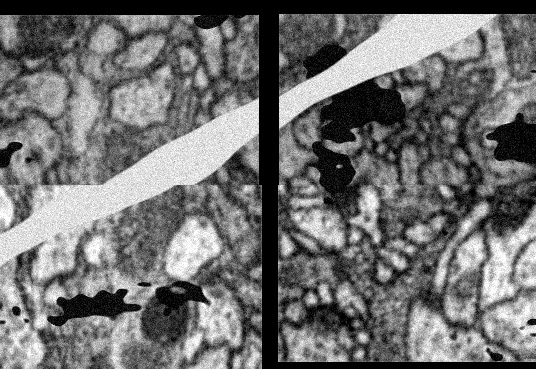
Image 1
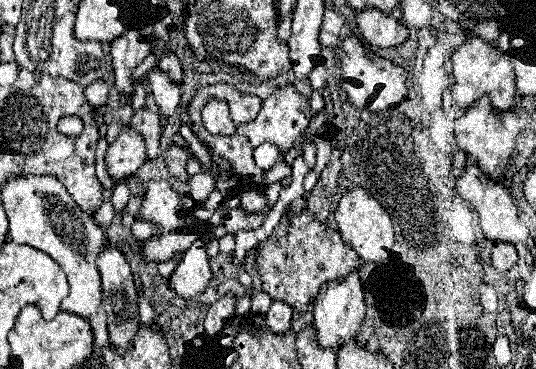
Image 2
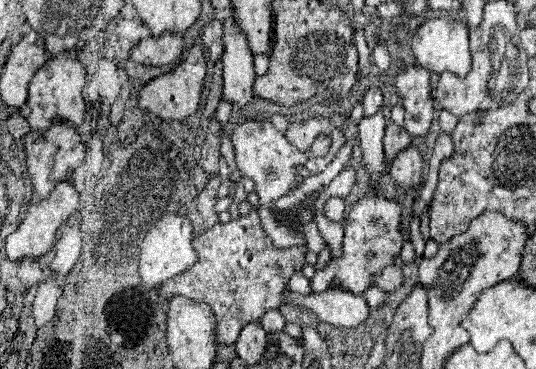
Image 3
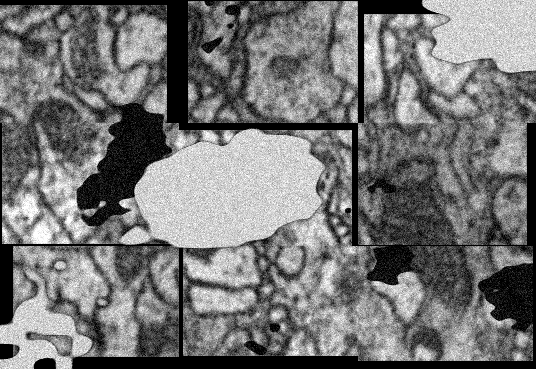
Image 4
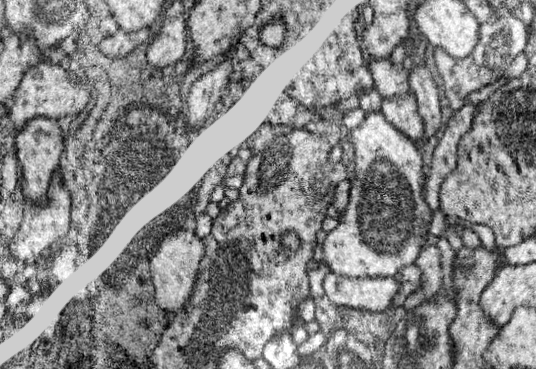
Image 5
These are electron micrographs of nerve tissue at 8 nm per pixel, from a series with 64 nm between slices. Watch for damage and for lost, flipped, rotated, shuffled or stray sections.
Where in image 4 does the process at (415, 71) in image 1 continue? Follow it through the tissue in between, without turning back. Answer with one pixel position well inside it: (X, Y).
(162, 100)

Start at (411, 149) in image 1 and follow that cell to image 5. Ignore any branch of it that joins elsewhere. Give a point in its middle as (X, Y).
(389, 81)

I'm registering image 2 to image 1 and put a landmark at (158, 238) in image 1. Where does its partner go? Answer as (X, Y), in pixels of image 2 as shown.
(396, 205)

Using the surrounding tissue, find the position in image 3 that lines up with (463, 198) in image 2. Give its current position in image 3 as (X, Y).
(72, 210)

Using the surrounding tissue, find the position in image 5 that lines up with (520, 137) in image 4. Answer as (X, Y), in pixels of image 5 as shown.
(42, 76)

